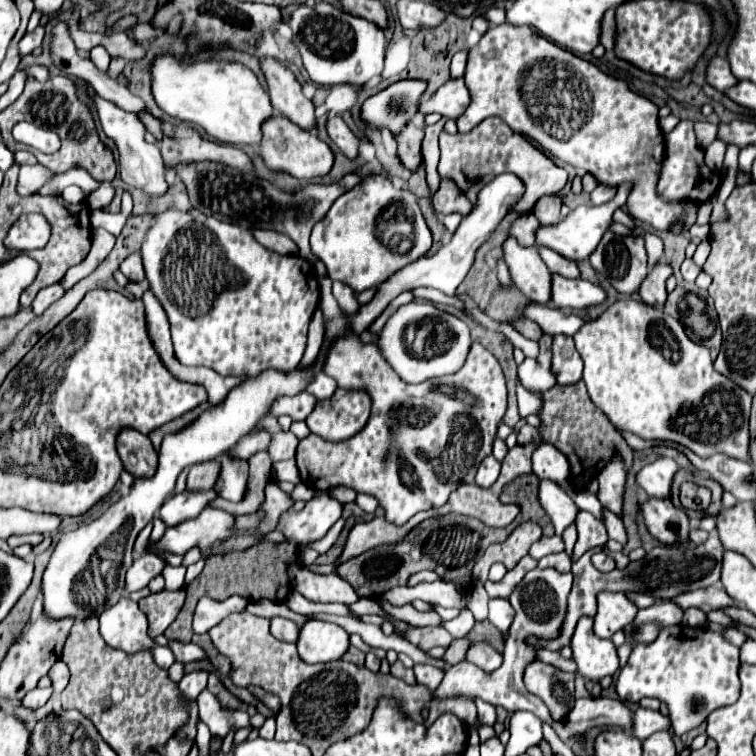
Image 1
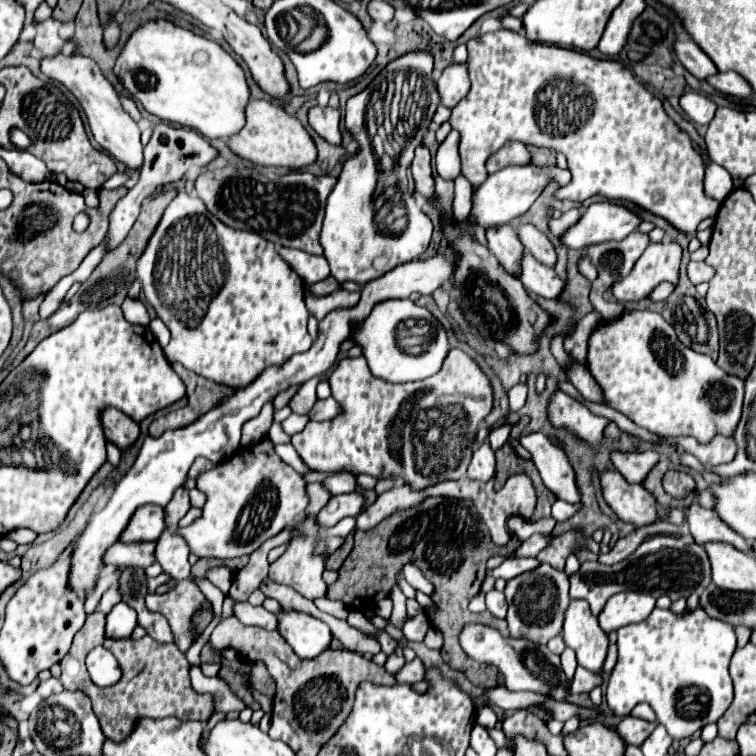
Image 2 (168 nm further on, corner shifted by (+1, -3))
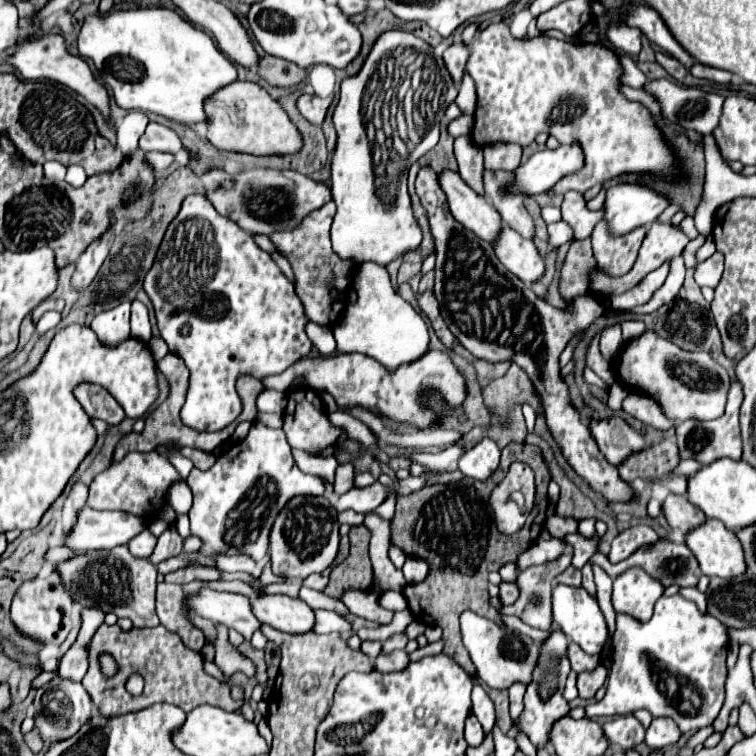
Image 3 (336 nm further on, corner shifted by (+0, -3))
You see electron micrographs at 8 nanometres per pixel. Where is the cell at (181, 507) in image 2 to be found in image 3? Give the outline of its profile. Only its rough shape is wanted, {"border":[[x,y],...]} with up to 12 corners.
{"border":[[175,526],[159,536],[151,564],[157,566],[183,550]]}

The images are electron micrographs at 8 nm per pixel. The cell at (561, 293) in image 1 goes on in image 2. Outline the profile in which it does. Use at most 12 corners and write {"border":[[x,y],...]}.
{"border":[[530,254],[522,260],[520,282],[548,300],[560,298],[566,282],[554,268]]}

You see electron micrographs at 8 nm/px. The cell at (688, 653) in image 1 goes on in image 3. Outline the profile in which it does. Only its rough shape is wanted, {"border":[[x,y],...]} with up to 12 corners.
{"border":[[681,594],[617,612],[589,718],[643,708],[681,732],[725,698],[725,626]]}

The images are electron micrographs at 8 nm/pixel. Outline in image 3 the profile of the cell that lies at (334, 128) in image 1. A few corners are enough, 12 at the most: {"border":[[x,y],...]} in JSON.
{"border":[[301,94],[297,100],[299,112],[321,126],[331,96],[319,98]]}

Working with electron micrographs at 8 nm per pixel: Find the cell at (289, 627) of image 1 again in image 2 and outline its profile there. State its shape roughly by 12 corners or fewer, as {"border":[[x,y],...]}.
{"border":[[248,602],[234,606],[234,614],[246,626],[278,630],[278,618],[262,606]]}

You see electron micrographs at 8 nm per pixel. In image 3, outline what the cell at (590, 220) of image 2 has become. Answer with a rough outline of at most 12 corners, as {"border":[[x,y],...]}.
{"border":[[651,184],[607,190],[617,236],[653,224],[669,200]]}

